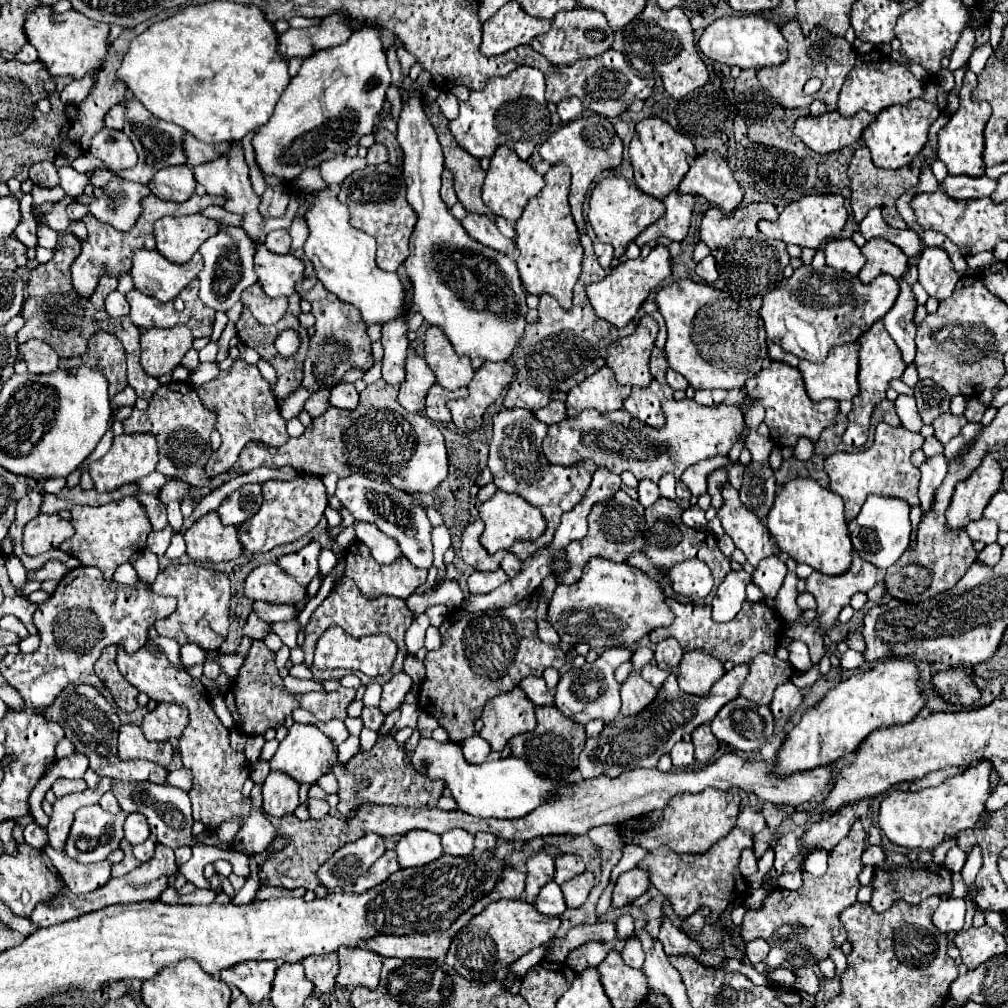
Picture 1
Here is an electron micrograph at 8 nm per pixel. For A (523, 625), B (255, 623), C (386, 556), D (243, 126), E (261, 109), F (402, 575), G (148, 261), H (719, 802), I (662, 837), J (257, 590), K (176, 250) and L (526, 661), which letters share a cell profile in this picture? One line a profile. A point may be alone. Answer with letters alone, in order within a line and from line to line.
A L
B
C
D E
F
G
H I
J
K

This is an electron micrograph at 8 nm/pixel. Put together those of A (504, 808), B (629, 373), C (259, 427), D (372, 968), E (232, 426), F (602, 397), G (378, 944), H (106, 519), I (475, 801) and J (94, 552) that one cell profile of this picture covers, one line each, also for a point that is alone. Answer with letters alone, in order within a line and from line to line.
A I
B
C E
D
F
G
H J

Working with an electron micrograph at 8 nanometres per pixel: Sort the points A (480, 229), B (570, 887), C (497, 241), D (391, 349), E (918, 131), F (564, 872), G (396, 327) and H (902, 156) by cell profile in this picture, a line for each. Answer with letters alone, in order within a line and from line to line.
A C
B
D G
E H
F

